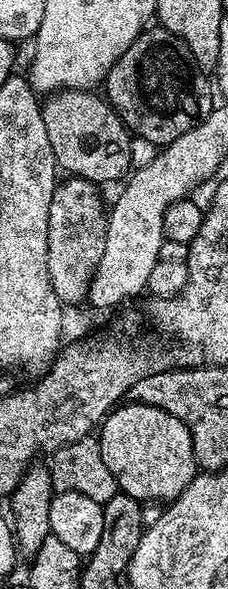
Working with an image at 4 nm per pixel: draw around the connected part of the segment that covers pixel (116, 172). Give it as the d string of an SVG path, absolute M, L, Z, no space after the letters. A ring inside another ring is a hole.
M91 90L86 91L58 91L49 94L43 100L40 112L42 121L46 121L46 137L50 137L50 149L56 158L56 166L61 172L72 177L88 179L91 183L105 185L112 183L115 179L123 180L129 174L132 167L132 140L124 122L120 120L116 110L107 98L100 99Z

